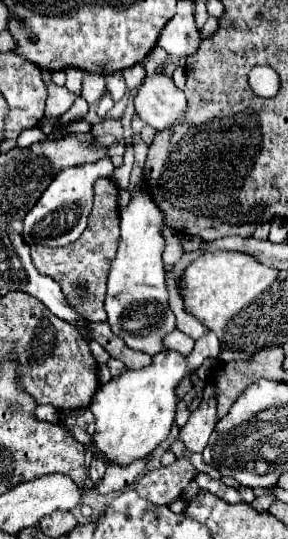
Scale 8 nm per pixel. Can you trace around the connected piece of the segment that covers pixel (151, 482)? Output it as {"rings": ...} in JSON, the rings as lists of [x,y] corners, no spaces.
{"rings":[[[177,458],[171,466],[145,472],[135,484],[135,490],[153,504],[171,504],[181,498],[183,490],[197,476],[189,458]]]}

